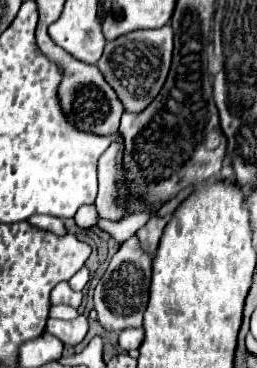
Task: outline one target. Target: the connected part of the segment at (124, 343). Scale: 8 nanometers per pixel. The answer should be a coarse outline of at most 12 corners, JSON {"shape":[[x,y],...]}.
{"shape":[[143,328],[119,334],[119,346],[129,352],[143,342]]}

